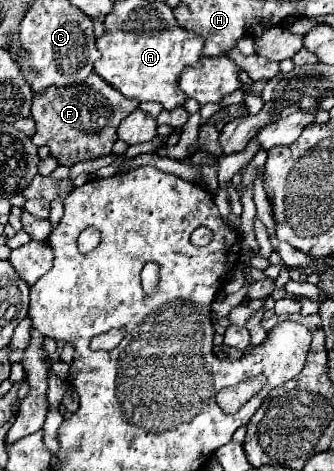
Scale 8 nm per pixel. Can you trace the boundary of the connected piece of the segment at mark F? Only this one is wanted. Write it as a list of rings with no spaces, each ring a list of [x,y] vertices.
[[[91,73],[81,85],[73,85],[73,89],[49,89],[49,93],[43,93],[41,97],[35,95],[31,117],[37,125],[37,133],[33,135],[33,143],[39,147],[47,145],[51,149],[51,157],[65,167],[111,155],[119,123],[137,107],[137,99],[123,97],[109,83]]]

